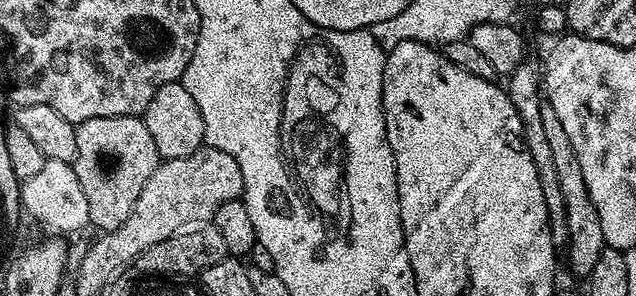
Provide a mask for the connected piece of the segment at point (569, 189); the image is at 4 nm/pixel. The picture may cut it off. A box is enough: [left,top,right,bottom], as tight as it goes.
[541,104,607,278]

